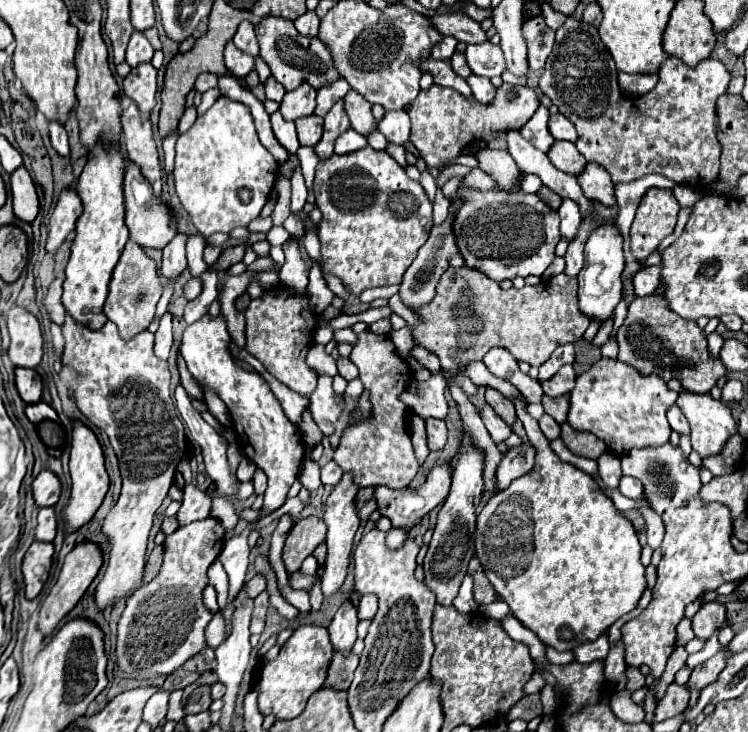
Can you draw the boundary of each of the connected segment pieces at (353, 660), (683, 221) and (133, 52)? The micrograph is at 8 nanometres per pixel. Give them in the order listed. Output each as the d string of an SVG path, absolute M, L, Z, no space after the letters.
M354 652L350 654L334 654L328 676L324 682L324 688L332 690L348 690L354 678L354 670L358 668L358 656Z
M692 208L680 209L680 212L678 214L678 221L674 232L661 242L656 251L662 253L663 250L665 250L668 246L670 246L670 244L674 243L679 238L687 224L687 221L689 220L691 212Z
M134 32L130 42L128 42L128 52L126 52L126 62L136 68L138 64L142 62L150 62L152 60L152 54L154 54L154 48L152 44L146 40L146 36L142 32Z

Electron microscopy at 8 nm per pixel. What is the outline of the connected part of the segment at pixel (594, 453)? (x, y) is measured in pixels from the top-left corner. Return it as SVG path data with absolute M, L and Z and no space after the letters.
M566 422L562 424L560 440L566 444L566 448L570 452L574 452L576 456L582 456L582 458L596 460L598 456L602 456L606 452L606 444L600 438L596 438L594 434L588 434L588 432L572 430L572 426Z

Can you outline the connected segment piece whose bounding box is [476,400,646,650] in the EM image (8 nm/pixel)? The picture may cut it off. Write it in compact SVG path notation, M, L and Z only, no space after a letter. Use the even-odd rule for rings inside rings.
M518 400L514 404L516 414L536 450L536 464L530 474L514 480L506 490L496 492L484 504L476 526L476 554L490 584L510 606L512 614L546 646L572 650L584 640L598 638L622 614L636 608L642 592L646 590L644 566L640 562L642 546L632 522L616 510L614 502L596 484L596 480L576 466L562 462L552 452L542 430L538 430L538 422L526 414L524 404ZM514 532L524 532L522 538L518 538L518 544Z

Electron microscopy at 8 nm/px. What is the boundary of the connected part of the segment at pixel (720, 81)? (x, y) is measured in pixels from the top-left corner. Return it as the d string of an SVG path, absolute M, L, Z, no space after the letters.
M568 16L556 30L556 42L540 78L540 88L576 126L576 148L588 162L604 166L614 184L632 182L646 174L662 174L692 188L708 188L718 180L722 148L716 138L716 102L722 94L728 94L732 78L720 60L706 58L690 68L678 58L668 58L660 66L656 88L646 96L606 104L604 72L616 68L616 64L598 30Z

